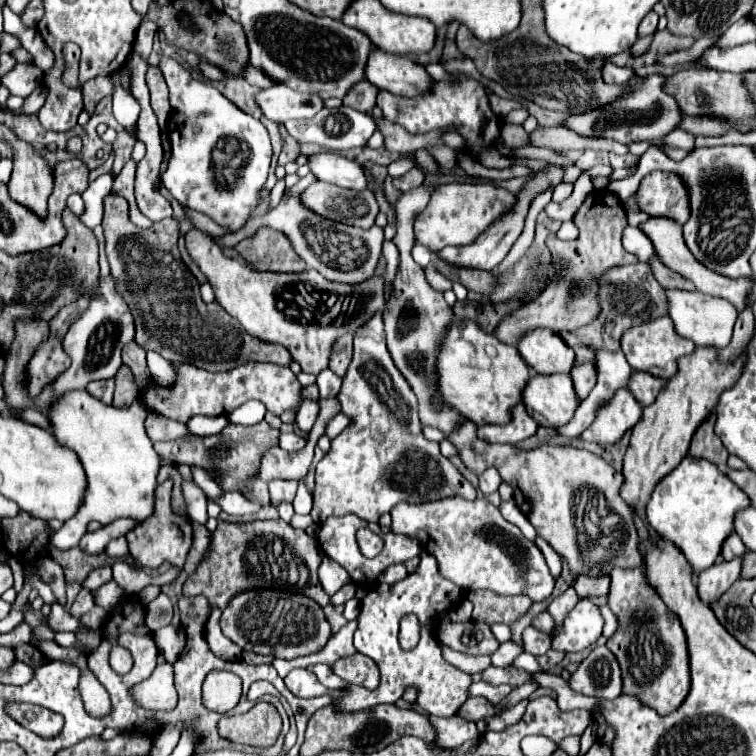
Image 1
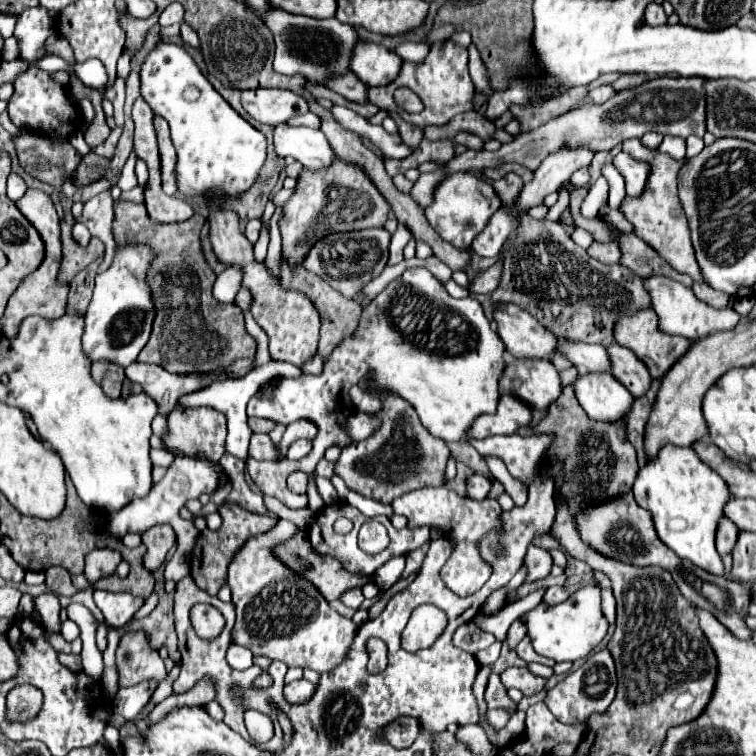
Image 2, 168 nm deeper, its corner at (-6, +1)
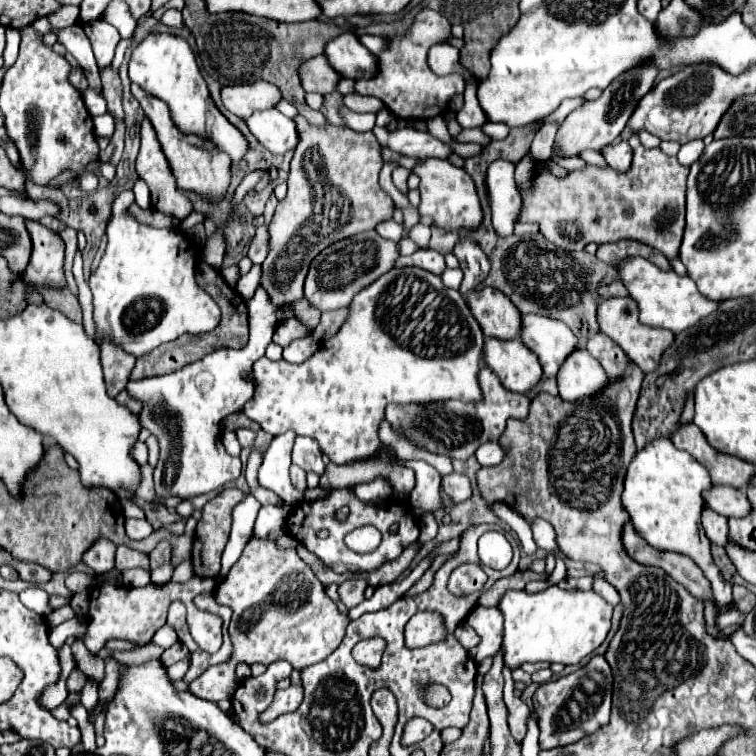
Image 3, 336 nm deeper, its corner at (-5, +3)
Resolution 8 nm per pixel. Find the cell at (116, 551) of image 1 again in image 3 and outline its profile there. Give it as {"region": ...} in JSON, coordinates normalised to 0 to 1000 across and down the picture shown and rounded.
{"region":[[[167,687],[167,708],[172,713],[193,713],[201,705],[201,694],[193,687]]]}

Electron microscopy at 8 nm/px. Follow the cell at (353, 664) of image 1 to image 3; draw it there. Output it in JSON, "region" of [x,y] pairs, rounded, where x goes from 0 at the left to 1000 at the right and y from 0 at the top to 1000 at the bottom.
{"region":[[[331,713],[317,739],[307,747],[296,771],[286,779],[291,800],[307,803],[304,845],[310,866],[304,877],[275,882],[262,898],[249,906],[249,914],[272,927],[304,925],[312,898],[312,877],[323,874],[357,880],[365,872],[378,872],[392,888],[399,888],[415,877],[429,874],[455,843],[463,824],[460,813],[452,813],[444,798],[431,787],[426,771],[413,761],[410,750],[394,737],[389,724],[373,726],[360,713]]]}

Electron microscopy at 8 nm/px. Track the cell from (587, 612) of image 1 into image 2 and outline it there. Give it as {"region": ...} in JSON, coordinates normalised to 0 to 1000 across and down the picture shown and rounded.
{"region":[[[771,776],[763,784],[758,784],[750,795],[739,800],[724,800],[713,798],[708,806],[692,811],[687,821],[697,829],[697,843],[702,845],[702,853],[708,864],[726,869],[737,877],[742,874],[763,874],[776,869],[803,840],[803,819],[795,808],[795,787],[792,776]]]}

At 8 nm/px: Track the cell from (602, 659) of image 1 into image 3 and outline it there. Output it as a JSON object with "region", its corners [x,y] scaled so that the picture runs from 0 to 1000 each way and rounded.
{"region":[[[786,866],[778,880],[765,888],[741,896],[735,901],[717,903],[706,917],[706,940],[714,951],[714,988],[733,991],[767,980],[804,956],[810,927],[810,888],[799,866]]]}

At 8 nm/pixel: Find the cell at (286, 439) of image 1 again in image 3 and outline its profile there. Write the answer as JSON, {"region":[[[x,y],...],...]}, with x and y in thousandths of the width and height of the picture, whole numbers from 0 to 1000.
{"region":[[[392,578],[389,597],[386,597],[386,612],[399,618],[402,623],[415,623],[421,628],[429,626],[429,610],[426,610],[426,597],[421,586],[410,578]]]}

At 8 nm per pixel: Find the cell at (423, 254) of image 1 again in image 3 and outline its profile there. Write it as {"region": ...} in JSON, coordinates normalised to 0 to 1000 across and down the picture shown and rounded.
{"region":[[[553,295],[550,300],[542,303],[540,313],[542,313],[542,316],[545,316],[556,329],[566,329],[566,321],[569,321],[569,300]]]}

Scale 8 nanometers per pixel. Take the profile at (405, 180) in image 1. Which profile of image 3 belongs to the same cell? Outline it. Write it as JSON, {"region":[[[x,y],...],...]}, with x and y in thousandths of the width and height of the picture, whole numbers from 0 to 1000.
{"region":[[[524,221],[521,226],[519,226],[519,239],[521,239],[521,245],[526,247],[526,253],[532,253],[532,255],[540,255],[540,245],[537,245],[537,237],[540,237],[540,224],[534,224],[534,221]]]}

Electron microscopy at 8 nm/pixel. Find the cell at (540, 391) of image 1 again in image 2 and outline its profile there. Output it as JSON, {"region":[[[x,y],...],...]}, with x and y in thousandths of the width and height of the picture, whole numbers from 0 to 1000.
{"region":[[[681,478],[668,483],[663,520],[681,522],[710,541],[724,541],[742,522],[742,501],[729,478]]]}

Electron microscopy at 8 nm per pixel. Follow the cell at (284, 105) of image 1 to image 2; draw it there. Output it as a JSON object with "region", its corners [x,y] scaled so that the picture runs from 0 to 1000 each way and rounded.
{"region":[[[332,118],[319,120],[321,144],[343,163],[366,165],[388,152],[406,149],[406,134],[377,118]]]}

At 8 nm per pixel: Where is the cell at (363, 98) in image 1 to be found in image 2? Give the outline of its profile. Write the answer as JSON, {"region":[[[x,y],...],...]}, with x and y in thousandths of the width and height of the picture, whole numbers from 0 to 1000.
{"region":[[[456,97],[454,102],[443,102],[443,107],[430,107],[427,112],[454,126],[462,134],[472,134],[472,136],[485,134],[485,112],[480,112],[467,97]]]}

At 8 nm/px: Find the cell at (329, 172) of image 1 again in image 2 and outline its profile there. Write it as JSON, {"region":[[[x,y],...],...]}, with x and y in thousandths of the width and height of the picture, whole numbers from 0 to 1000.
{"region":[[[380,163],[364,165],[361,192],[366,208],[388,208],[409,224],[427,224],[440,210],[440,200],[422,171],[385,168]]]}

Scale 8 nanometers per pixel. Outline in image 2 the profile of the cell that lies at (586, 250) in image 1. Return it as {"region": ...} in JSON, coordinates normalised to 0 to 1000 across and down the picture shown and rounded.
{"region":[[[813,316],[808,321],[784,319],[784,324],[779,327],[779,337],[784,343],[792,343],[792,345],[819,345],[821,332],[819,332],[819,324],[816,324]]]}

